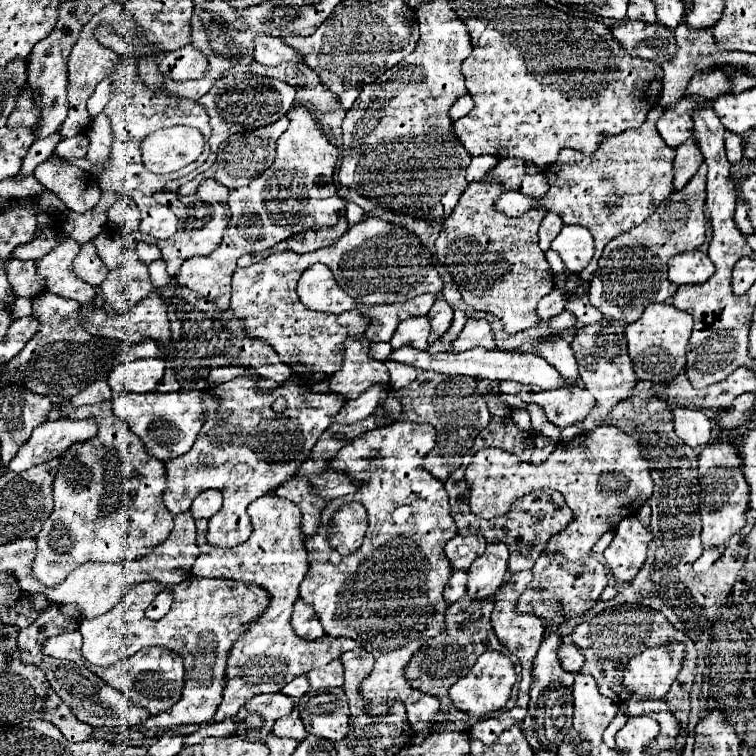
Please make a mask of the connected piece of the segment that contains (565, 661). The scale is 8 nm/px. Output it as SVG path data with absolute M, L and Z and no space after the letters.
M570 642L570 644L560 644L558 648L558 658L560 658L560 666L566 672L578 672L584 664L584 654Z

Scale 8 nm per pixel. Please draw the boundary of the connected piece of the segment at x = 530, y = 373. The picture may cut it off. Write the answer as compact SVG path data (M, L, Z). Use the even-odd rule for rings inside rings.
M398 348L392 350L392 354L386 360L394 360L394 362L402 362L408 366L414 366L418 370L432 370L438 374L446 374L446 376L470 376L476 380L492 380L492 382L502 382L502 380L514 380L520 384L534 384L540 386L542 390L554 390L558 386L582 386L580 380L566 380L558 374L558 370L554 370L554 366L550 366L544 358L532 354L532 352L502 352L502 350L482 350L482 348L474 348L468 352L446 352L446 354L430 354L426 350L414 350L414 348Z

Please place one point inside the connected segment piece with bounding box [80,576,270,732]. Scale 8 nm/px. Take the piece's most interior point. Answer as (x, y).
(208, 615)

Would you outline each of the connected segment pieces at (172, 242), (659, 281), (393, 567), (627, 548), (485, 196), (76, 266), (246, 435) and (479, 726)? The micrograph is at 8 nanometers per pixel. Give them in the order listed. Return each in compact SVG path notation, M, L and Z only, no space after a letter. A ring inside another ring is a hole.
M204 180L202 186L198 188L196 194L192 196L178 196L176 194L176 204L172 204L172 210L178 218L178 230L172 238L168 240L156 240L150 238L150 244L156 244L162 252L162 258L168 264L168 274L174 278L178 274L182 262L186 262L192 256L208 256L212 254L224 236L224 230L230 220L230 208L228 208L228 188L218 184L216 180Z
M702 166L694 174L694 178L682 190L672 192L646 222L610 240L610 244L602 252L602 258L598 260L598 272L590 282L592 306L598 308L608 318L630 324L642 316L648 304L666 302L666 298L674 296L676 286L672 286L666 276L668 260L678 252L696 250L704 244L706 238L704 200L706 200L706 168Z
M394 422L390 426L374 428L360 438L350 440L342 450L338 450L336 458L330 462L330 470L338 470L355 478L362 484L356 494L344 496L338 500L330 500L320 514L320 524L316 534L304 540L310 570L300 584L300 598L314 606L318 620L324 626L324 632L332 638L354 638L360 642L364 650L374 656L374 670L368 678L370 686L360 686L360 694L368 700L368 712L372 716L388 712L388 700L400 700L406 704L410 714L410 726L414 732L432 728L432 720L438 714L438 698L422 694L408 686L404 678L404 668L410 658L422 648L422 644L440 634L444 630L444 614L446 614L446 600L442 598L442 590L450 580L450 562L444 554L444 544L456 534L456 524L450 516L448 494L444 484L434 478L430 472L424 470L424 456L434 448L436 430L430 424L414 424L414 422ZM344 502L362 502L368 510L368 532L364 536L364 544L348 554L342 556L328 546L328 522L336 508Z
M634 516L624 518L616 526L614 540L604 552L606 564L608 564L610 572L614 574L614 578L618 578L622 582L634 580L638 570L646 562L646 556L648 556L646 552L648 552L650 540L652 540L650 528L642 526L642 522L638 522L638 518L634 518Z
M502 158L494 168L494 178L502 180L502 184L472 182L466 188L454 212L442 224L436 252L438 262L446 266L456 280L464 302L474 310L494 314L502 320L504 330L514 334L540 322L536 304L554 290L554 274L544 252L538 248L538 226L546 210L532 208L518 218L510 218L494 208L494 200L510 190L528 192L528 196L544 196L548 182L544 172L528 174L526 162L518 158Z
M88 242L88 244L84 244L84 248L80 250L80 254L74 258L74 262L72 262L72 272L74 272L80 280L84 280L84 282L88 282L88 284L92 284L92 286L98 286L98 284L106 278L108 268L100 262L100 256L96 254L94 244Z
M252 368L246 372L246 376L202 390L204 406L210 408L210 412L206 412L208 420L194 446L184 456L166 462L164 506L170 514L176 516L186 512L194 498L206 488L216 488L224 494L224 506L210 518L208 532L208 542L218 548L234 548L250 538L252 526L246 514L248 504L294 476L310 456L310 450L322 432L330 426L332 416L344 405L344 398L339 394L314 394L310 388L294 382L286 382L270 394L258 392L258 374ZM278 396L286 398L286 408L280 414L272 408Z
M522 684L520 692L518 692L518 702L510 712L506 712L498 718L488 718L484 722L476 722L474 728L470 730L470 734L474 734L474 738L480 738L480 742L484 742L484 744L494 744L500 732L504 732L512 724L520 722L526 716L526 706L528 706L528 688L526 686L528 684Z

